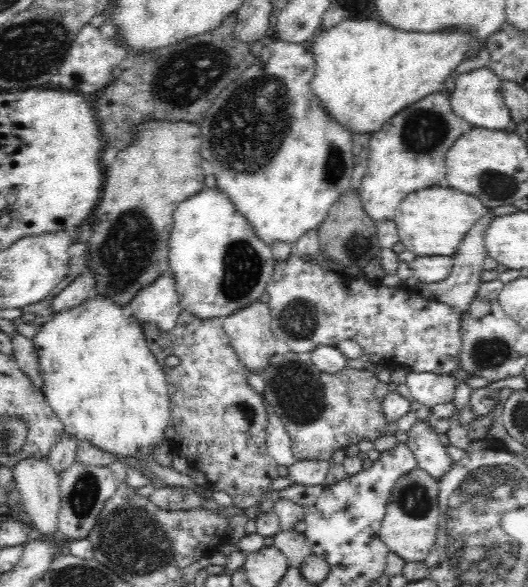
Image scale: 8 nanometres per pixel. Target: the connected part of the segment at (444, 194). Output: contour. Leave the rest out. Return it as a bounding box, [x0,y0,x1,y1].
[395,186,488,257]

